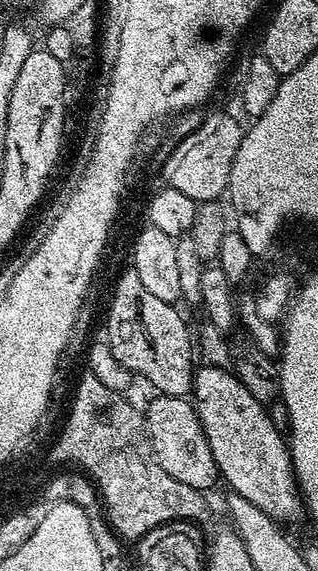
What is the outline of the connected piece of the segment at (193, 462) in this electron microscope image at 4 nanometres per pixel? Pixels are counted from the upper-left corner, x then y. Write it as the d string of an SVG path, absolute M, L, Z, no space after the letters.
M157 395L144 406L143 412L155 459L159 459L159 467L163 467L171 479L179 479L179 483L187 483L187 487L202 491L209 491L213 484L218 484L217 463L211 455L194 402L189 397Z

